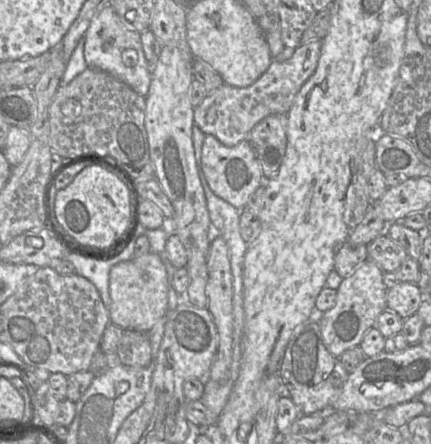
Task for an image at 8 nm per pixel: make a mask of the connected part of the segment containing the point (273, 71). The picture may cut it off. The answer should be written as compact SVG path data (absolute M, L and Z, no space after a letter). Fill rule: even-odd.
M312 40L298 45L294 54L283 62L275 61L250 86L233 87L223 83L209 92L194 109L194 123L204 133L215 136L220 142L234 146L247 140L251 130L271 114L287 114L302 85L315 72L322 49L322 40Z

